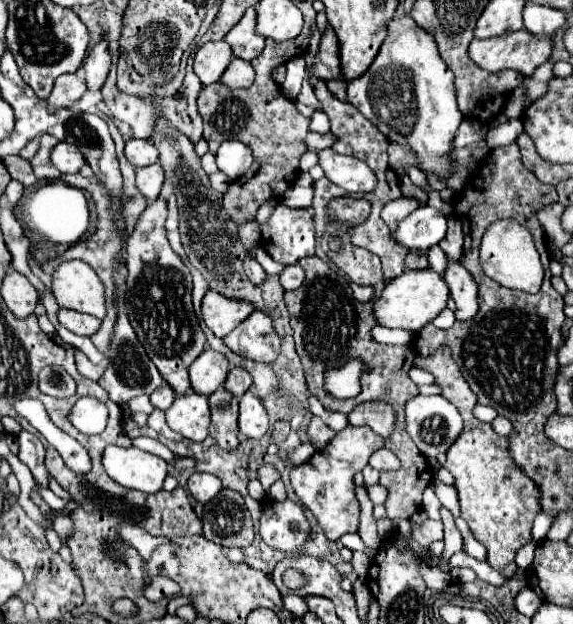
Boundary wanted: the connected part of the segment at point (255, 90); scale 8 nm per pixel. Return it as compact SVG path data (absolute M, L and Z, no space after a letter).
M305 23L303 33L293 39L287 41L283 45L277 45L273 39L265 41L265 49L263 53L251 61L257 77L255 83L247 89L247 91L233 91L233 89L225 89L225 87L217 87L215 91L209 93L209 87L203 87L199 97L197 97L197 107L199 113L203 117L205 123L205 131L203 137L209 143L209 151L215 153L217 147L221 145L221 141L229 139L241 139L245 143L249 143L249 147L253 149L253 177L245 177L243 181L243 191L227 191L223 195L223 207L227 209L227 213L231 215L231 219L239 225L245 219L251 219L259 205L265 199L279 199L281 193L285 193L285 189L297 179L299 175L299 159L301 155L307 151L307 131L309 131L309 117L303 117L293 101L285 99L279 91L279 85L273 81L271 71L285 63L287 59L301 55L307 51L309 47L309 39L311 39L311 25L313 23Z

